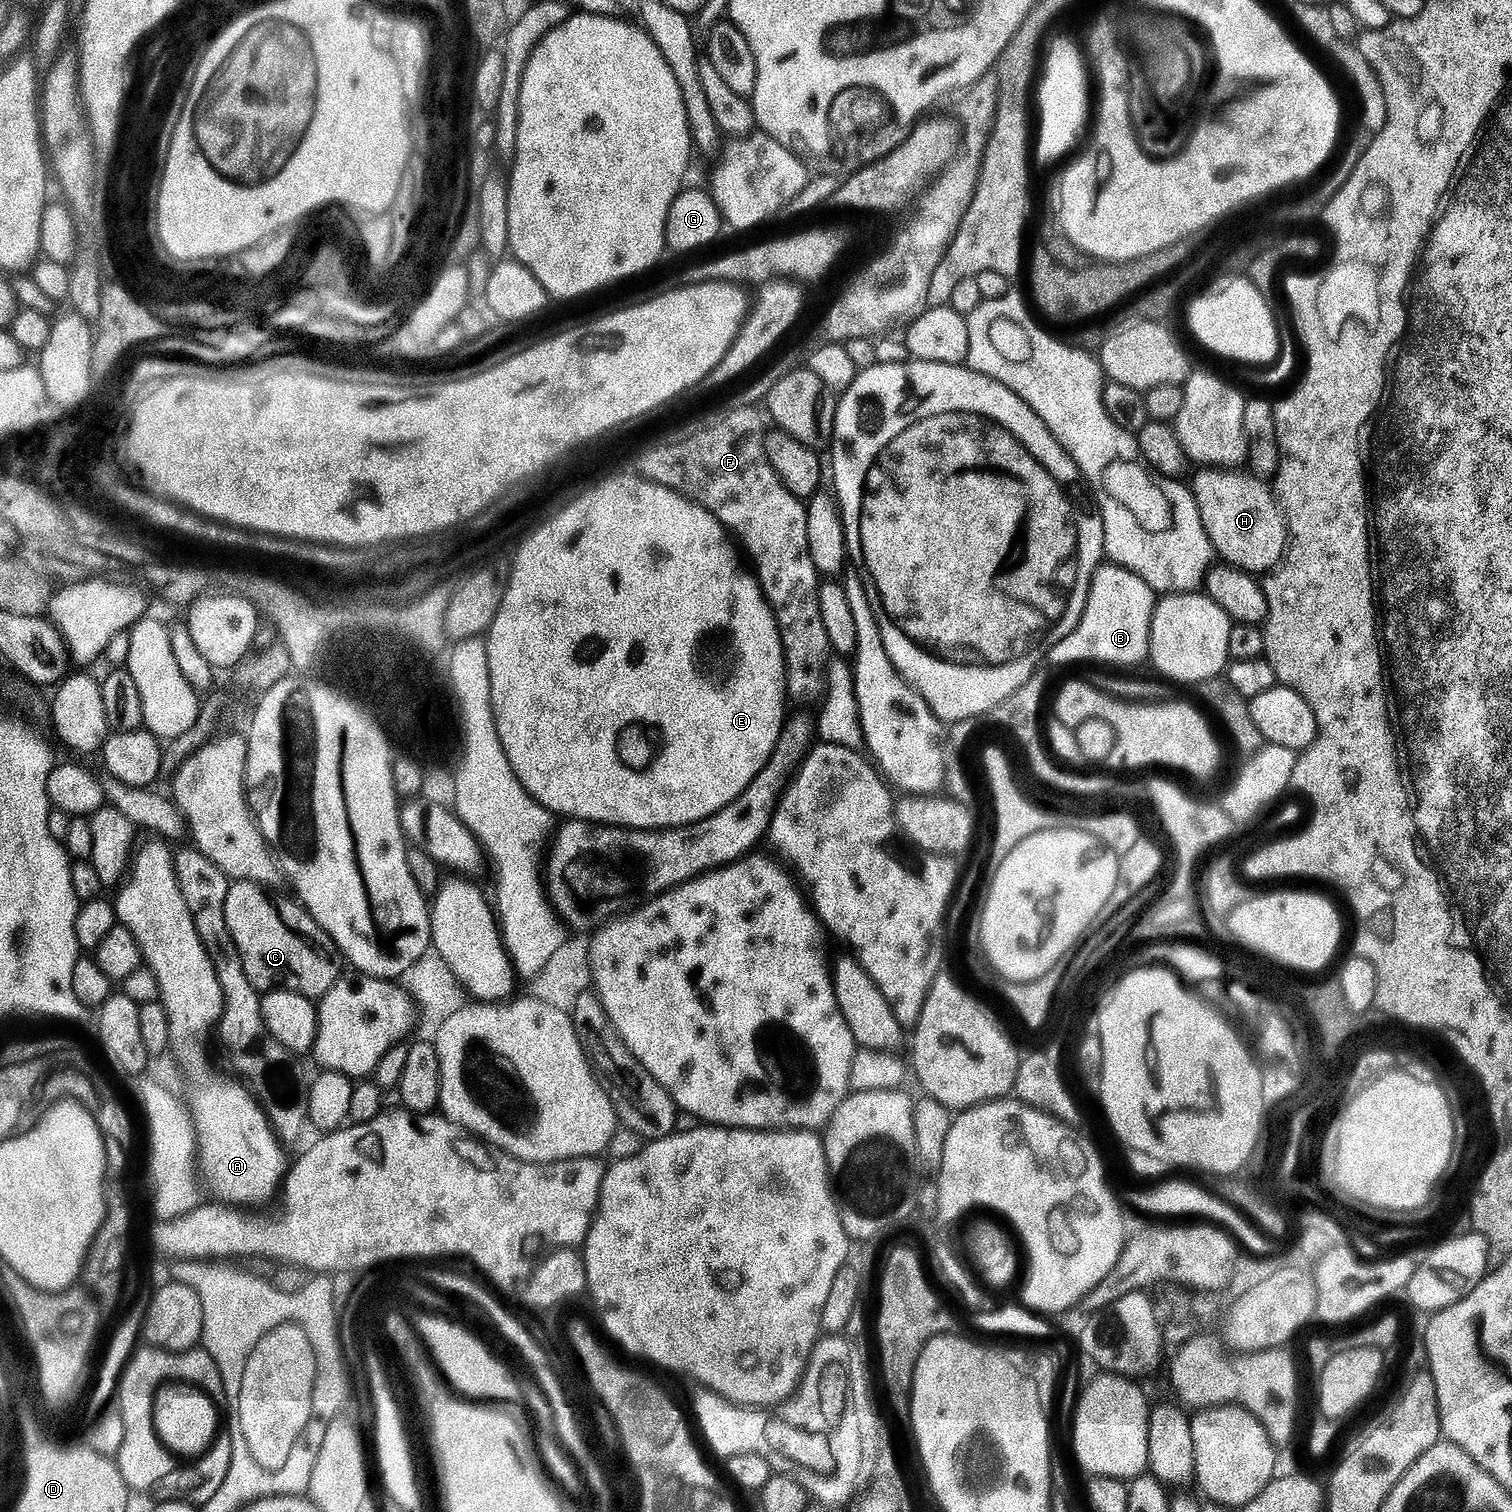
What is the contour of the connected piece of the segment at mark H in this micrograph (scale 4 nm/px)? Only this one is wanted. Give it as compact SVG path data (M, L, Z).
M1201 467L1196 477L1190 480L1192 497L1198 506L1202 526L1212 543L1212 551L1223 563L1241 568L1243 572L1264 574L1275 569L1284 559L1284 549L1288 543L1288 525L1284 523L1284 514L1273 485L1261 478L1255 471L1244 472L1240 468Z

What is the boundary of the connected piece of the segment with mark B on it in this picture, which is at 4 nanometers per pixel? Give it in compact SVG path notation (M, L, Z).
M1101 562L1094 570L1086 604L1074 630L1056 641L1046 656L1056 664L1072 664L1075 660L1097 660L1100 664L1140 664L1149 659L1148 639L1151 616L1157 597L1152 587L1138 574L1120 564Z

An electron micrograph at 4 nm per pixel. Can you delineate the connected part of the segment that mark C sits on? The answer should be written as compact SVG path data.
M232 880L228 885L224 903L226 926L240 955L242 970L257 990L286 988L289 992L300 992L309 998L322 997L342 975L340 949L326 934L326 930L322 930L322 926L314 922L314 918L304 909L303 904L291 895L279 896L278 892L254 881Z

